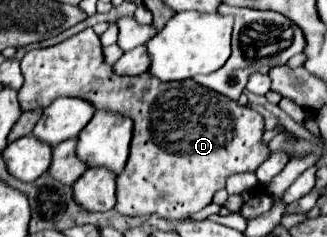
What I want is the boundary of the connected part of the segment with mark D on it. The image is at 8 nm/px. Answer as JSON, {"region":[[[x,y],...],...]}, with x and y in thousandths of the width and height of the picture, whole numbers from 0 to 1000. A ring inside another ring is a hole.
{"region":[[[260,118],[254,135],[217,152],[211,169],[95,211],[64,253],[64,295],[76,321],[76,354],[58,380],[64,464],[144,456],[168,414],[223,405],[266,422],[297,464],[364,473],[407,506],[407,591],[401,591],[401,658],[382,700],[370,751],[358,751],[358,861],[352,886],[382,911],[443,911],[486,903],[505,928],[578,928],[596,895],[621,886],[651,852],[664,802],[688,793],[688,759],[725,726],[780,726],[786,700],[823,658],[823,624],[798,599],[804,574],[804,489],[774,456],[743,456],[725,430],[621,371],[596,338],[560,346],[492,346],[468,338],[468,321],[358,321],[333,270],[315,253],[303,152],[284,118]]]}

